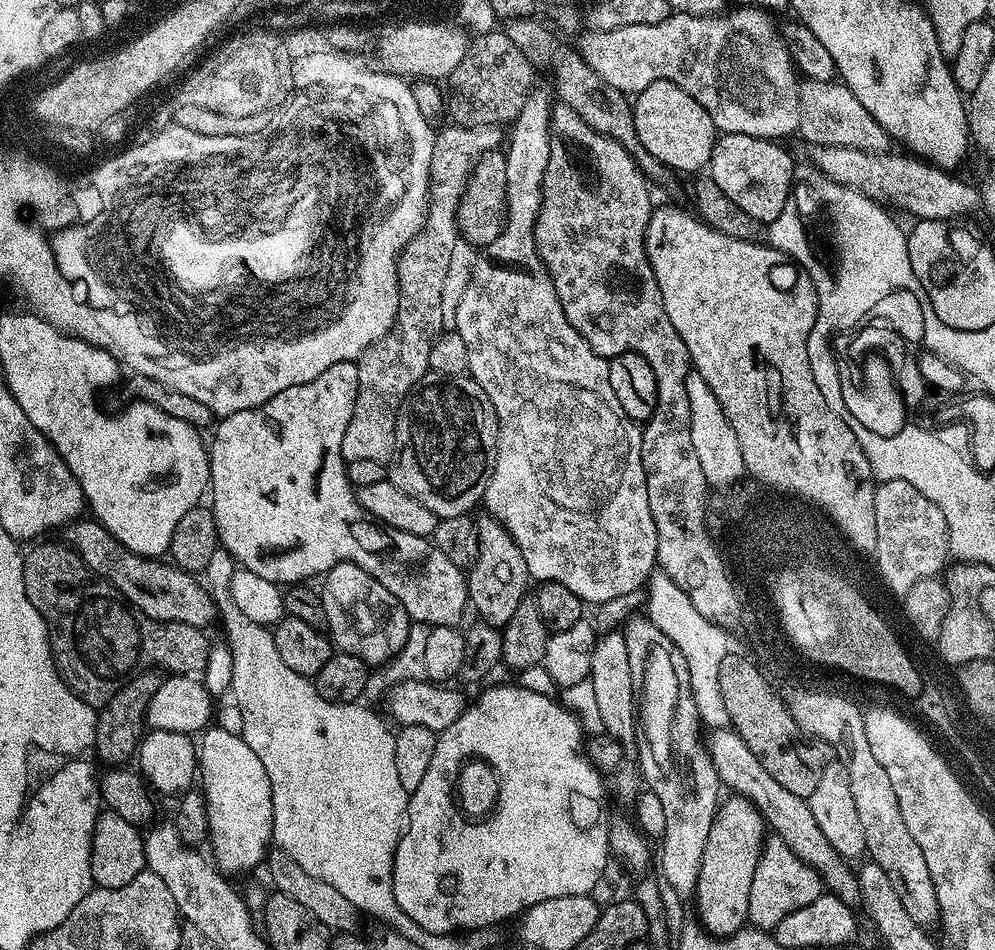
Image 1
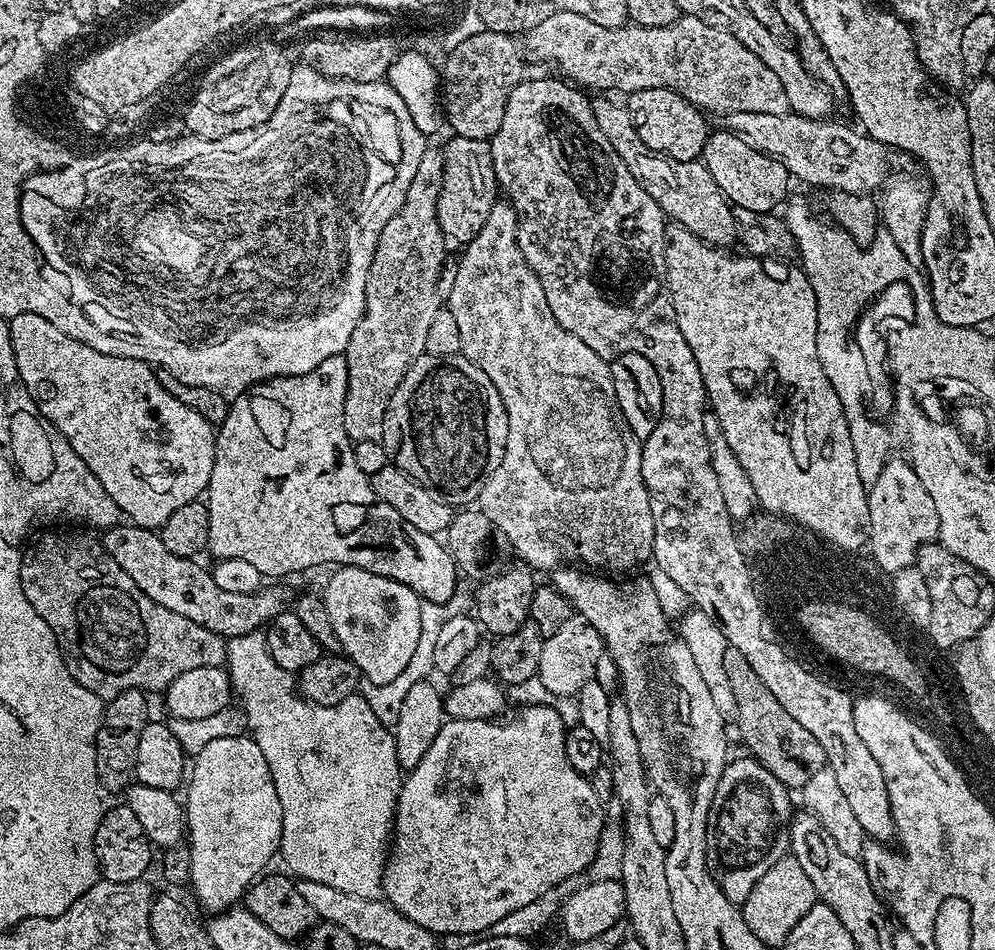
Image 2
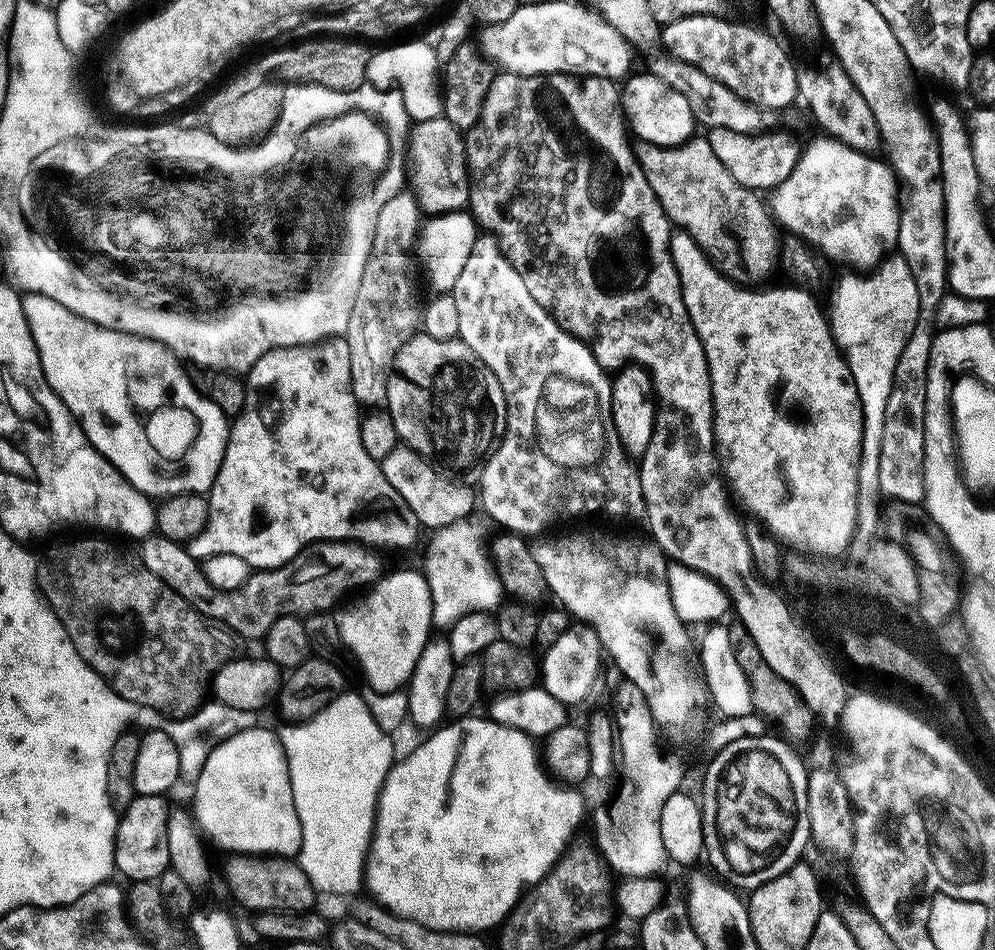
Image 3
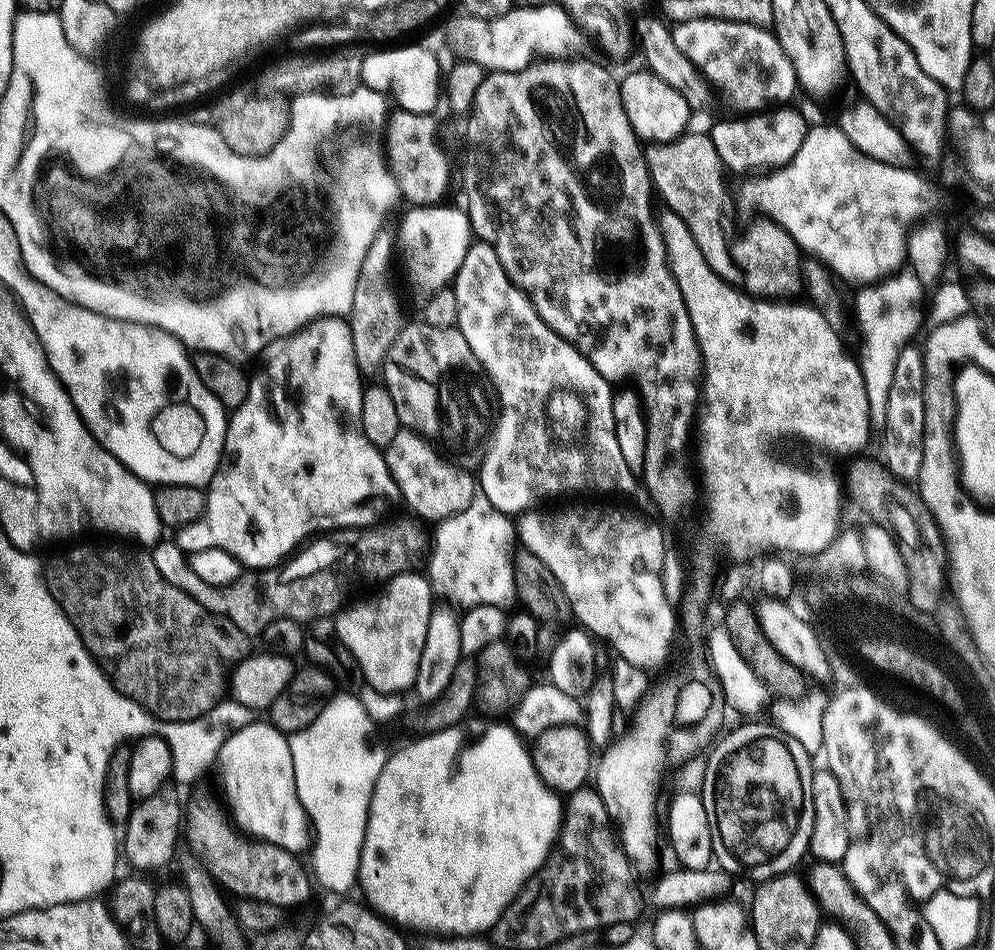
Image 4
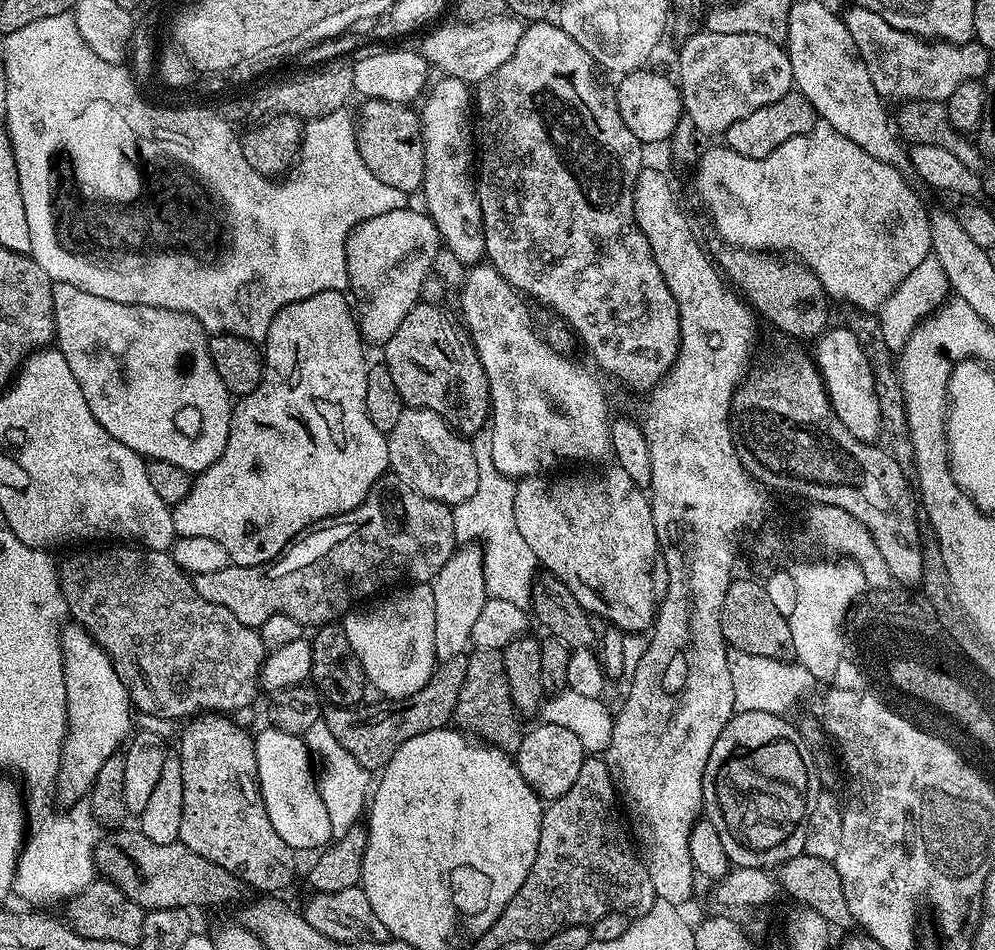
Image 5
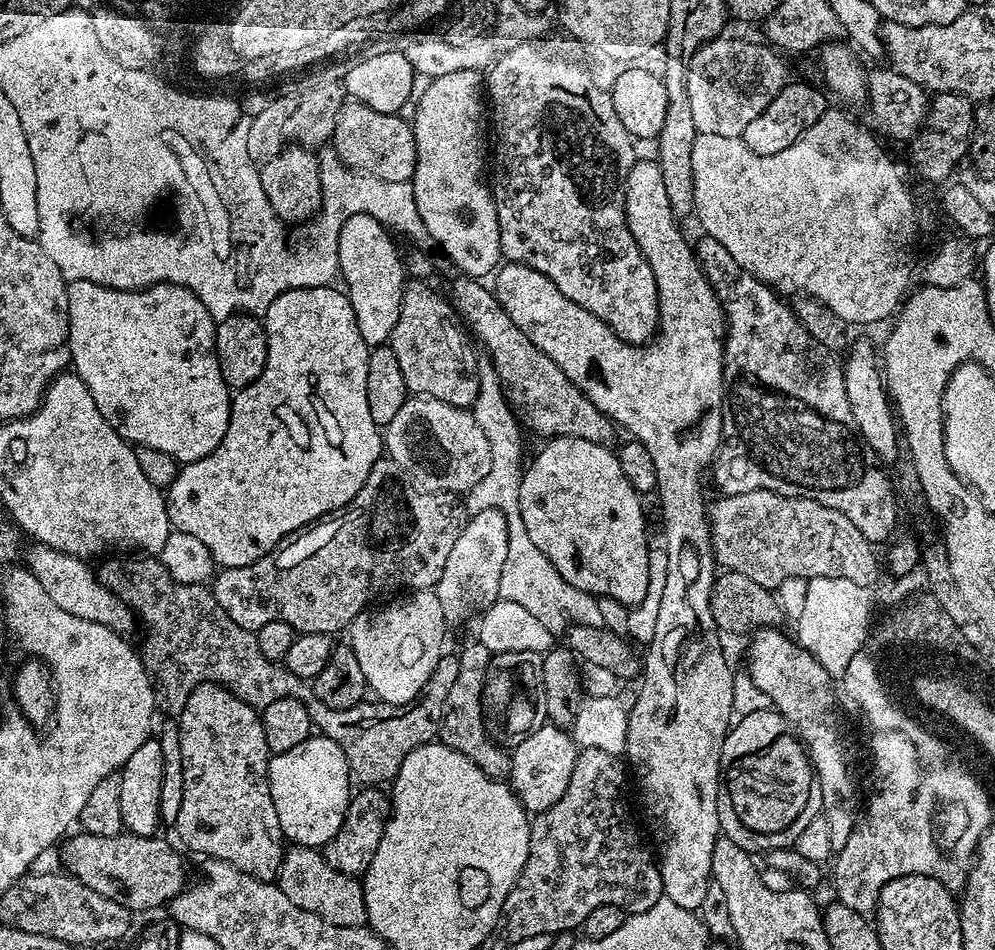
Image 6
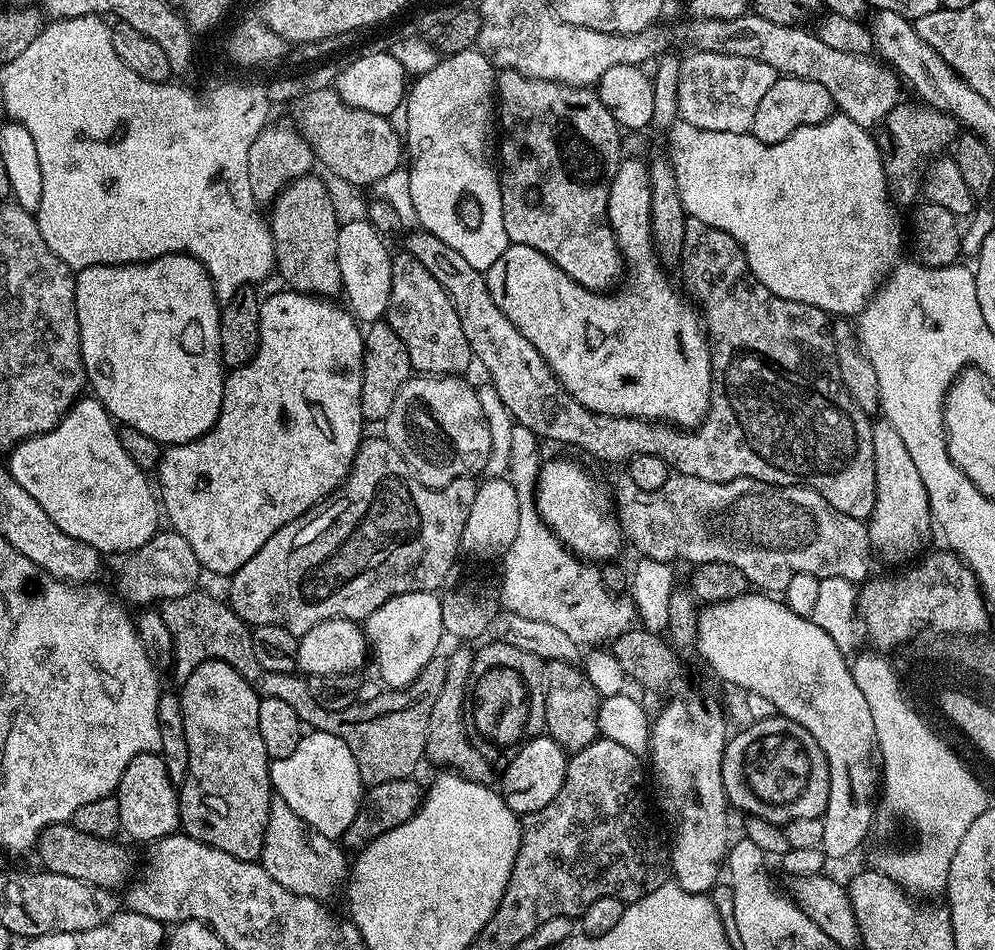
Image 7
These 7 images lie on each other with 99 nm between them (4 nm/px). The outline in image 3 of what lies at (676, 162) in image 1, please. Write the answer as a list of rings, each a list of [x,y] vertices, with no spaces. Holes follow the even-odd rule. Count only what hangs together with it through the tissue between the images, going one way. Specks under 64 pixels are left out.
[[[629,75],[622,84],[620,107],[631,135],[651,144],[672,148],[675,144],[682,144],[685,140],[692,139],[694,135],[690,102],[686,102],[686,98],[678,94],[678,90],[674,90],[654,75]]]

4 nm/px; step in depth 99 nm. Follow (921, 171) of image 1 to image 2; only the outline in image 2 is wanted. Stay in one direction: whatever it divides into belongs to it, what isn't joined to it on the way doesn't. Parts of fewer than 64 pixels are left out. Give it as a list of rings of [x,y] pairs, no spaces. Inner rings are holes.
[[[791,110],[782,114],[729,112],[723,118],[723,127],[727,131],[743,138],[757,153],[768,158],[779,158],[787,175],[789,172],[797,176],[804,184],[838,188],[846,194],[872,194],[883,185],[890,172],[890,152],[885,145],[848,124],[835,124],[832,118],[811,120]]]

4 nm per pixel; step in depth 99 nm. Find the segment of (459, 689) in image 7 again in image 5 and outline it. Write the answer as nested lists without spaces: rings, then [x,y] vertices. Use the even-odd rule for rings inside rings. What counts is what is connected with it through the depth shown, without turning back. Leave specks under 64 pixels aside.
[[[473,647],[467,653],[467,658],[466,682],[462,682],[454,713],[455,727],[479,738],[485,744],[491,744],[493,748],[501,748],[503,752],[514,754],[522,742],[525,729],[520,728],[521,717],[510,694],[504,653],[499,648]]]

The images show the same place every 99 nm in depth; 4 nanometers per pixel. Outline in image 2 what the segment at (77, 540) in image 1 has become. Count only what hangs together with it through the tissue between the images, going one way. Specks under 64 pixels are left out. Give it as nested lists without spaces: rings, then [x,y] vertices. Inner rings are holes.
[[[135,526],[124,527],[110,528],[103,533],[104,551],[134,578],[134,582],[146,595],[168,610],[174,610],[176,614],[198,622],[198,626],[206,626],[225,638],[245,636],[261,631],[271,624],[275,616],[289,607],[288,596],[280,588],[262,586],[257,592],[250,594],[234,594],[230,590],[222,590],[222,586],[214,582],[211,571],[196,564],[200,562],[186,556],[170,554],[159,531]]]

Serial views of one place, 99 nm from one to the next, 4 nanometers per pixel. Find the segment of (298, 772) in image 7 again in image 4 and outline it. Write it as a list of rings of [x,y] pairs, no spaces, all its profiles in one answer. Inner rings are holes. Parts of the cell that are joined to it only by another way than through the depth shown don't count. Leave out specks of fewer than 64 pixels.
[[[270,722],[250,723],[242,729],[233,731],[220,748],[219,765],[222,764],[228,778],[228,794],[236,810],[239,823],[251,833],[272,844],[282,846],[288,852],[303,853],[310,844],[310,819],[304,812],[304,806],[296,789],[294,776],[294,758],[290,754],[288,736],[279,732]]]

